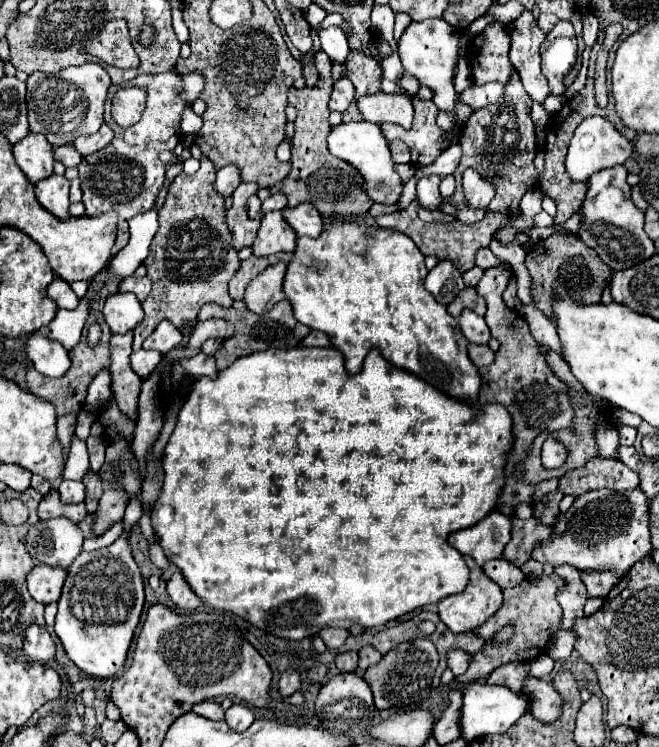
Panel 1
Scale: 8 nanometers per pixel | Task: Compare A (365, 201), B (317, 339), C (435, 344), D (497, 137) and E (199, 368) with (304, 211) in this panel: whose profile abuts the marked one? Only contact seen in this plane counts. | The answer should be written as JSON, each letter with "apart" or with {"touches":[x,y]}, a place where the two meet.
{"A":{"touches":[309,203]},"B":"apart","C":{"touches":[312,237]},"D":"apart","E":"apart"}

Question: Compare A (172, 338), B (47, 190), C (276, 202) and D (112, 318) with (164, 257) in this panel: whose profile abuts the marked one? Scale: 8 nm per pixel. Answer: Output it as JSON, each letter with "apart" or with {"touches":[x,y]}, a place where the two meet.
{"A":{"touches":[157,325]},"B":"apart","C":"apart","D":{"touches":[142,316]}}

